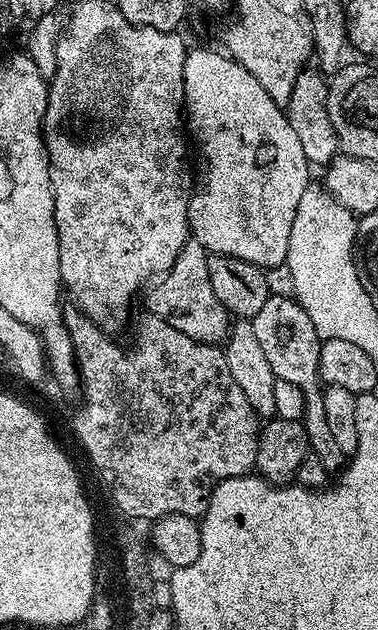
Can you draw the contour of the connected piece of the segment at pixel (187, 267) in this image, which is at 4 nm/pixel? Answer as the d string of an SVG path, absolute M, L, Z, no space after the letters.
M193 239L187 241L174 266L161 278L162 285L151 284L145 297L147 296L146 305L150 308L147 310L153 316L176 327L176 331L184 331L188 339L218 345L229 337L232 317L212 291L212 283L208 280L209 258L210 254L199 241Z

